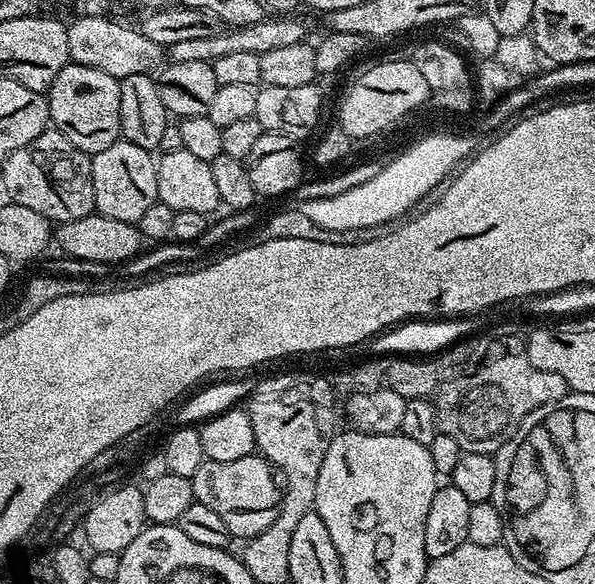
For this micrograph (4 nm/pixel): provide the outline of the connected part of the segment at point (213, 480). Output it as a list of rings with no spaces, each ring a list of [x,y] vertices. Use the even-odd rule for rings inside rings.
[[[259,454],[237,458],[234,462],[204,460],[191,476],[192,499],[202,506],[210,506],[222,522],[226,522],[233,537],[247,538],[262,534],[270,526],[280,509],[282,492],[274,486],[273,467]]]

